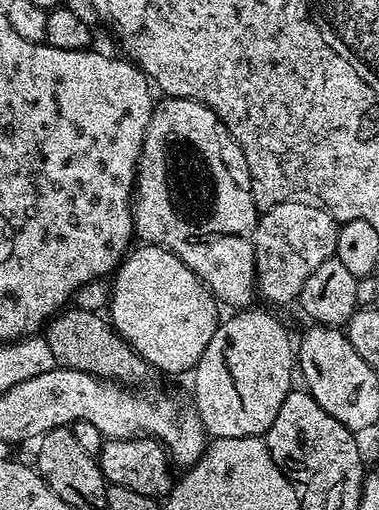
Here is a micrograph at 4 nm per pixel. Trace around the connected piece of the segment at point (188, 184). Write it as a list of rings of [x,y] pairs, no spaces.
[[[162,97],[154,105],[153,115],[147,128],[147,136],[143,142],[143,152],[141,153],[141,162],[137,165],[137,184],[133,196],[133,229],[136,237],[142,243],[151,246],[161,246],[165,250],[171,251],[191,272],[199,276],[199,280],[205,283],[208,290],[213,293],[218,303],[225,302],[229,308],[249,308],[254,305],[253,294],[258,293],[257,288],[257,269],[255,268],[255,244],[253,243],[253,233],[257,231],[257,219],[259,217],[259,207],[255,204],[253,193],[251,192],[251,180],[249,179],[249,169],[247,160],[243,156],[243,148],[231,136],[231,132],[215,116],[212,108],[205,105],[204,102],[196,102],[193,98],[170,98]]]

